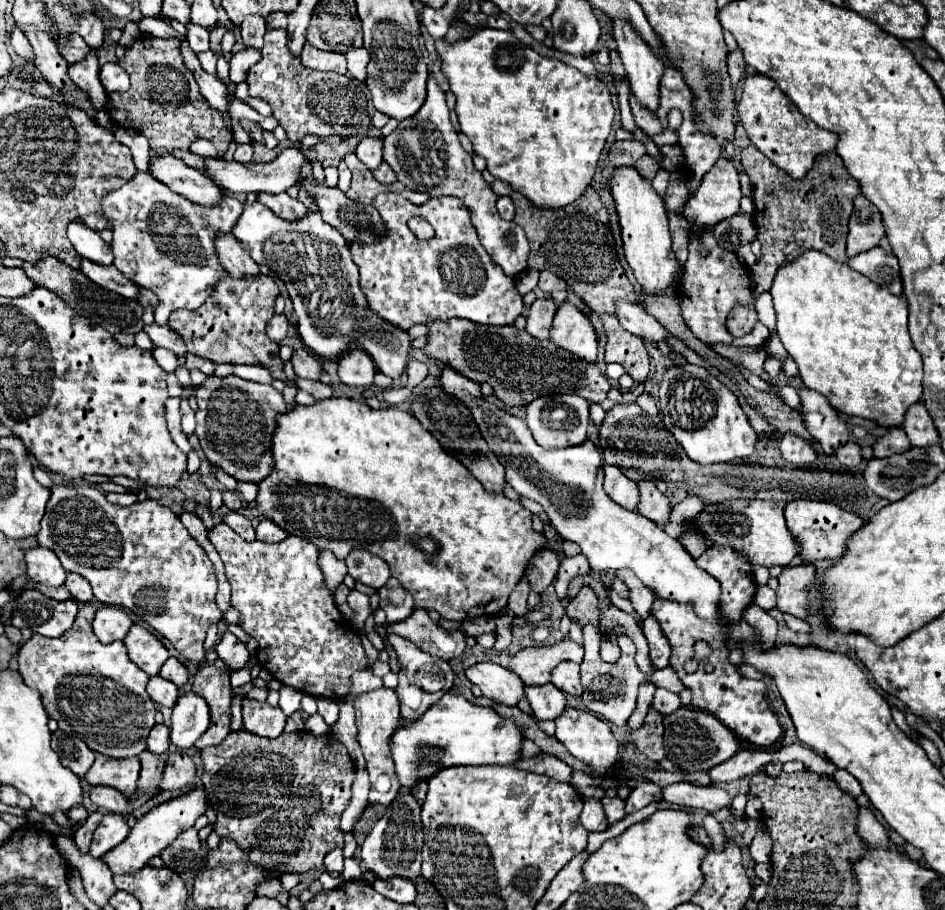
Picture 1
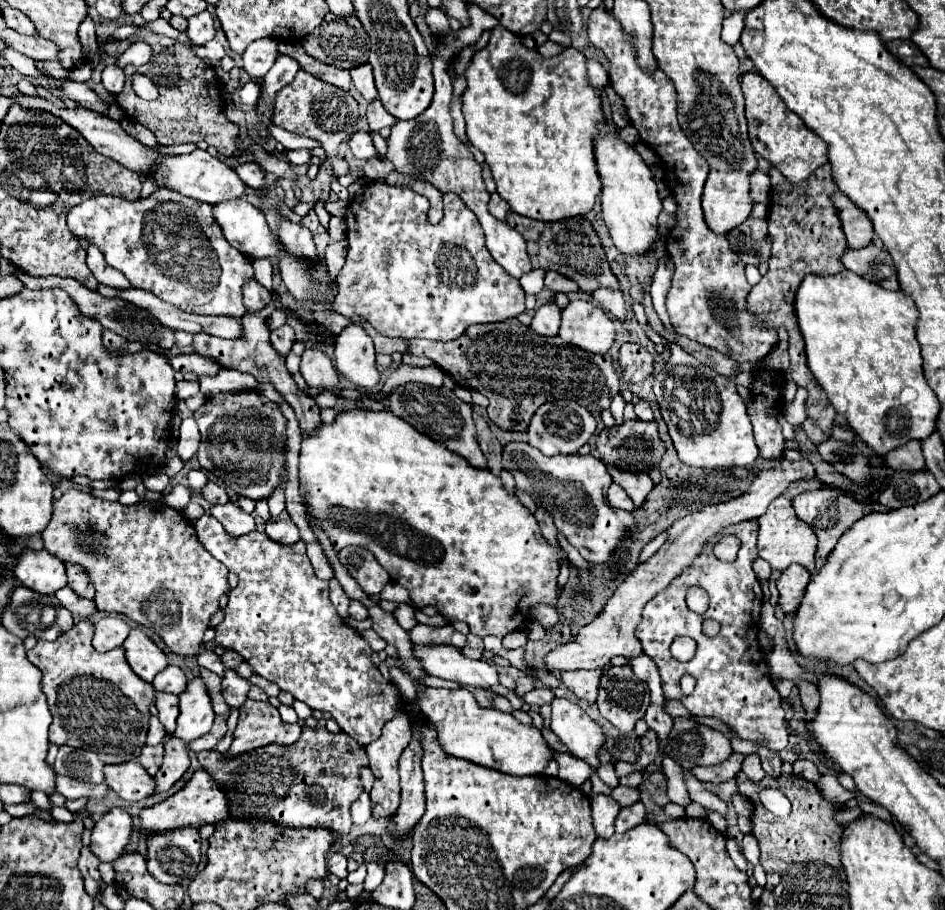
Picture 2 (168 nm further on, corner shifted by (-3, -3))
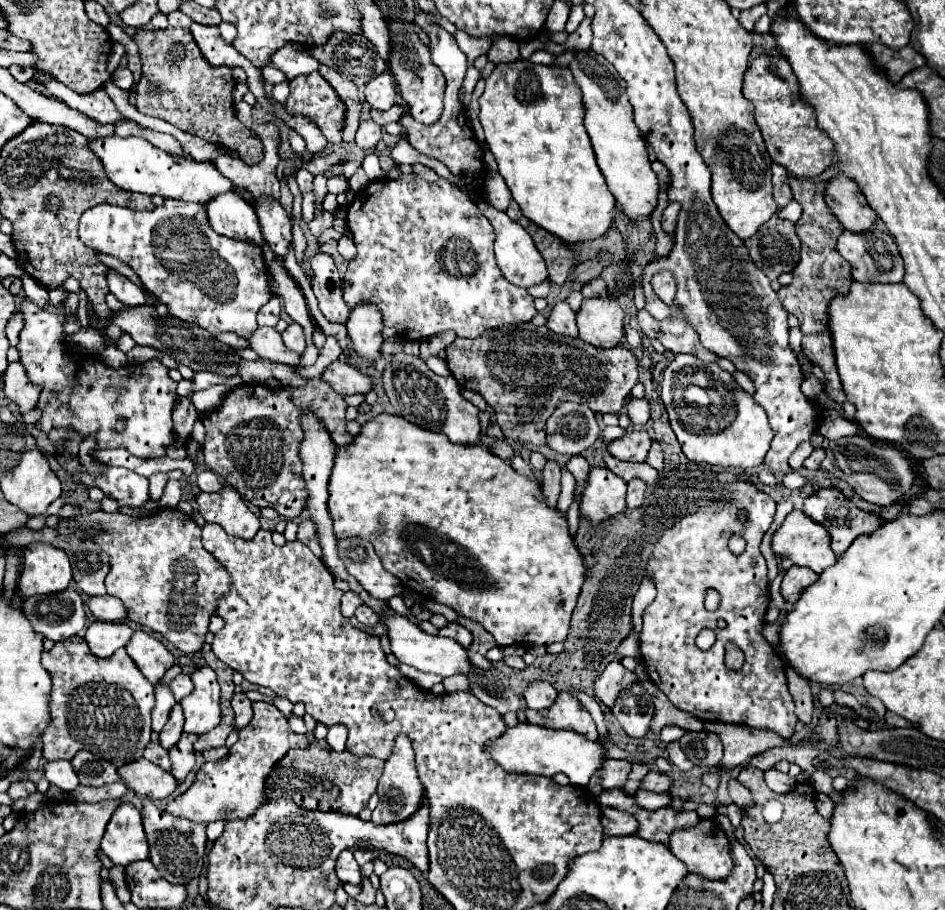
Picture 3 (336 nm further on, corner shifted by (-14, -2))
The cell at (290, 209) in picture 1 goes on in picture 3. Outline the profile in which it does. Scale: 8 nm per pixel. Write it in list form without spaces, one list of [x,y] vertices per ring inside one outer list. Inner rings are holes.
[[[316,253],[306,261],[312,291],[320,303],[320,311],[332,323],[346,323],[348,307],[342,299],[342,283],[332,255]]]

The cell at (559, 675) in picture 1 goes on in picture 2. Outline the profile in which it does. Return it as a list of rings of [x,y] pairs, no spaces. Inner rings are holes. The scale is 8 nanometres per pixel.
[[[571,670],[571,672],[561,672],[561,682],[577,698],[583,698],[587,702],[595,702],[601,674],[603,674],[603,670]]]

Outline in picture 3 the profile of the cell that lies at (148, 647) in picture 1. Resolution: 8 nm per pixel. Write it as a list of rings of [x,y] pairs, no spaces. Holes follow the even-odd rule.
[[[136,631],[126,645],[126,651],[152,685],[156,685],[164,677],[164,673],[176,663],[174,655],[162,645],[162,641],[146,631]]]

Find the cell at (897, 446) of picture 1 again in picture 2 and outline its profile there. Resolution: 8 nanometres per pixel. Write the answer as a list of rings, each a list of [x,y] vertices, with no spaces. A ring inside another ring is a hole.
[[[917,440],[907,442],[905,446],[887,454],[887,464],[895,470],[905,472],[919,472],[925,468],[925,458],[921,454],[921,444]]]

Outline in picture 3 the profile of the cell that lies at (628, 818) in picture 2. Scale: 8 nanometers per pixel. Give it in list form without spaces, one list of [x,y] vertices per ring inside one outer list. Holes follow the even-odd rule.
[[[604,809],[602,811],[602,825],[604,825],[604,833],[614,837],[614,835],[634,835],[638,829],[638,821],[632,813],[626,811],[618,811],[618,809]]]

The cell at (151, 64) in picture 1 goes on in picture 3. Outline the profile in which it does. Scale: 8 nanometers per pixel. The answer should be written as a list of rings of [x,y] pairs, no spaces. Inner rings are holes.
[[[138,29],[134,41],[140,49],[142,61],[142,79],[136,87],[136,109],[140,113],[160,117],[190,135],[196,135],[208,143],[222,145],[250,165],[262,159],[262,141],[246,125],[242,125],[234,113],[232,91],[236,81],[230,75],[230,69],[212,67],[200,53],[188,29]],[[150,81],[160,85],[160,93],[154,97],[148,95]]]

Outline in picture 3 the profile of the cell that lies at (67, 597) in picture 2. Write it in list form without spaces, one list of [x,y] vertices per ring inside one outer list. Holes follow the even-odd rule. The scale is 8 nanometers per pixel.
[[[112,595],[88,597],[86,605],[96,619],[102,619],[102,621],[122,621],[122,619],[126,619],[124,605],[120,605],[120,599],[112,597]]]

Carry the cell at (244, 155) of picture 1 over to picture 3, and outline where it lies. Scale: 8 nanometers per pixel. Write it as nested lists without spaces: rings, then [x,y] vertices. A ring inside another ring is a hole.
[[[260,197],[256,199],[256,213],[260,219],[264,239],[278,257],[284,257],[288,251],[288,243],[292,239],[292,227],[284,207],[278,199]]]

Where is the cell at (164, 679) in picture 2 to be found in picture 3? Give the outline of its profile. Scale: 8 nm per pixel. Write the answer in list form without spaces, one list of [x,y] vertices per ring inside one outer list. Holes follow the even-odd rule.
[[[180,673],[176,679],[172,679],[170,689],[172,689],[172,693],[174,693],[176,701],[182,701],[182,699],[184,699],[186,695],[190,695],[190,693],[192,693],[192,689],[194,689],[194,685],[192,685],[192,681],[190,681],[190,675]]]

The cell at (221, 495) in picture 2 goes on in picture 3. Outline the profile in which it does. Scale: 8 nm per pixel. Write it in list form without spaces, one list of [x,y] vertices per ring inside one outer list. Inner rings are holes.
[[[202,469],[198,473],[198,487],[202,491],[220,491],[222,489],[222,483],[218,481],[218,475],[208,471],[208,469]]]

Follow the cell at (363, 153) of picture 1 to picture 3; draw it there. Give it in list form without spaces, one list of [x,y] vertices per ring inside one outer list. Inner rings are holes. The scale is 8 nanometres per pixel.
[[[372,119],[360,123],[358,133],[356,133],[356,143],[360,149],[364,149],[364,151],[376,149],[380,139],[382,139],[382,127],[380,125],[376,125]]]

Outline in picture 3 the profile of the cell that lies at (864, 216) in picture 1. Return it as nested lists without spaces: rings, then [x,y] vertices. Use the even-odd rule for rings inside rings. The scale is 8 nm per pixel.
[[[842,173],[828,181],[824,199],[844,229],[864,233],[874,227],[876,213],[866,205],[858,185]]]

